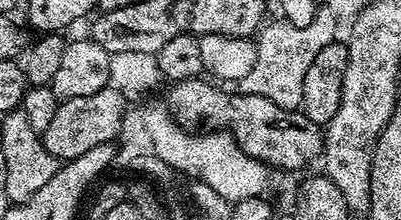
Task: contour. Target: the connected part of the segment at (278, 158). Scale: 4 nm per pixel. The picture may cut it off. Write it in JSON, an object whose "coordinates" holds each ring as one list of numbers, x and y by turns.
{"coordinates":[[202,77,177,82,171,89,174,90,164,101,179,126,189,131,203,127,210,131,228,131,247,156,254,157,271,170,302,169,309,161,317,162,321,158,323,126,312,123,312,119,298,109,285,109,260,95,237,91,225,93,222,90,225,88]]}

